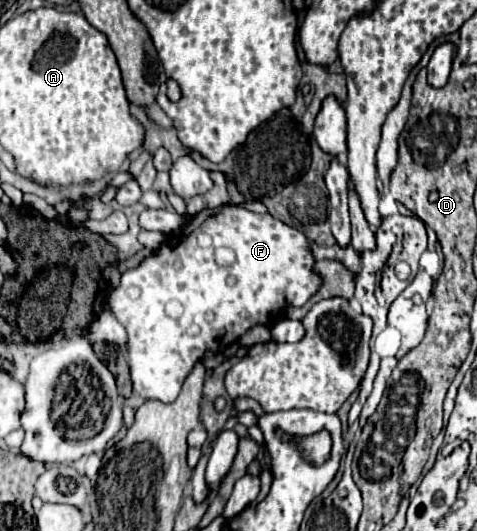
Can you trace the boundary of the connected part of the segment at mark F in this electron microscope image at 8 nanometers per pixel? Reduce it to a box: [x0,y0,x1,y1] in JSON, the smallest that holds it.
[109,203,323,403]

